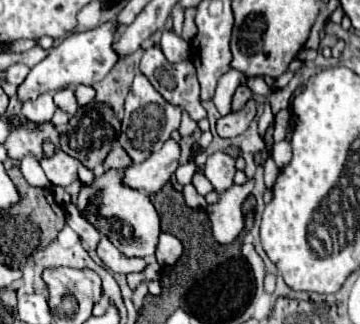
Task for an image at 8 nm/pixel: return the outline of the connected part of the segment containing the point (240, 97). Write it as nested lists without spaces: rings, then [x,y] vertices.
[[[246,84],[238,86],[238,90],[236,90],[234,98],[232,98],[232,110],[234,110],[234,112],[240,110],[240,108],[250,100],[250,98],[252,98],[252,90],[250,90]]]

